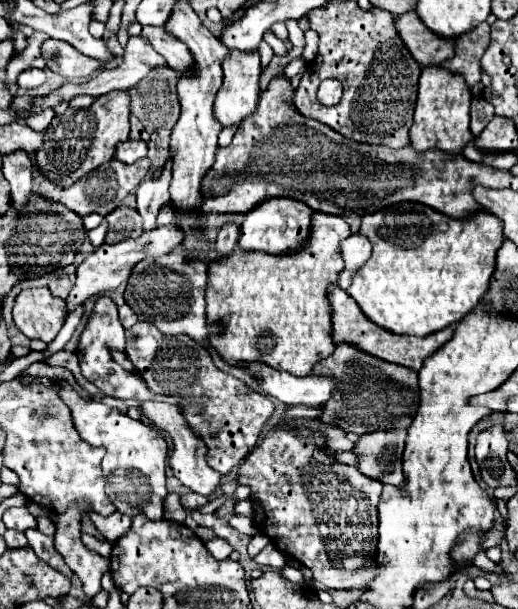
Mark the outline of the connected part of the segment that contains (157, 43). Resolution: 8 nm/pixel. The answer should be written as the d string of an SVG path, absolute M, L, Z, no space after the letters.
M136 22L130 26L128 36L146 36L146 40L150 40L154 50L160 52L168 60L170 68L174 68L178 72L186 72L192 66L192 54L188 52L188 48L180 40L166 34L164 28L142 26Z

